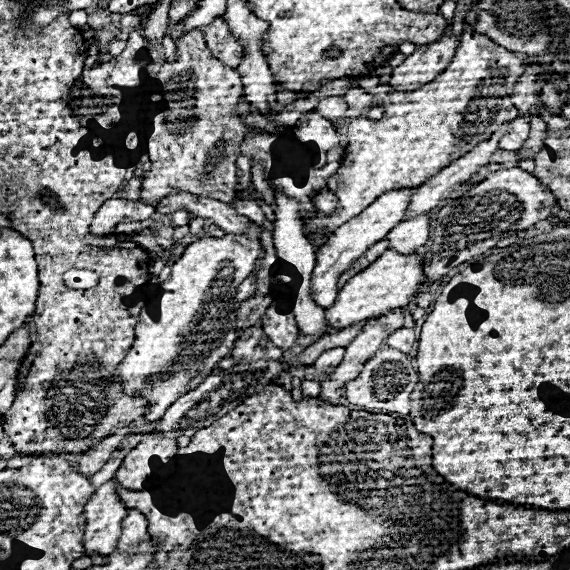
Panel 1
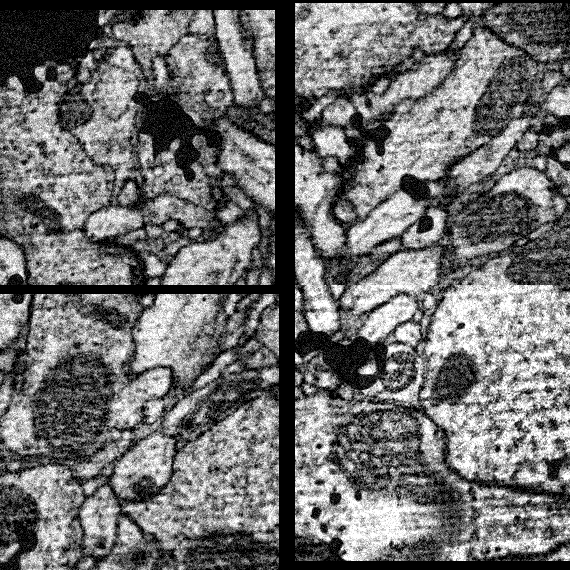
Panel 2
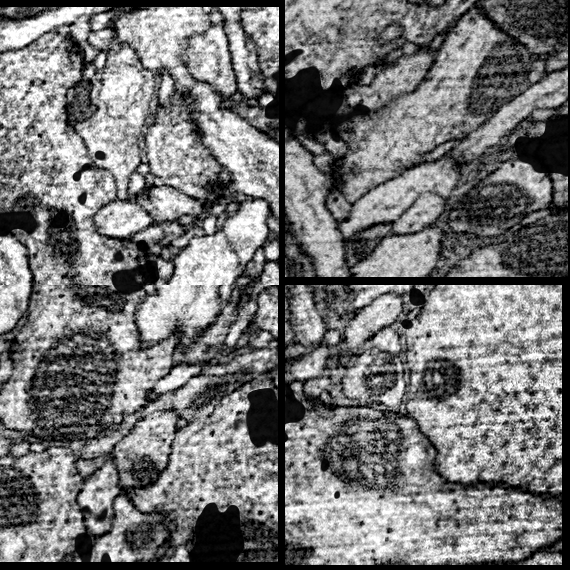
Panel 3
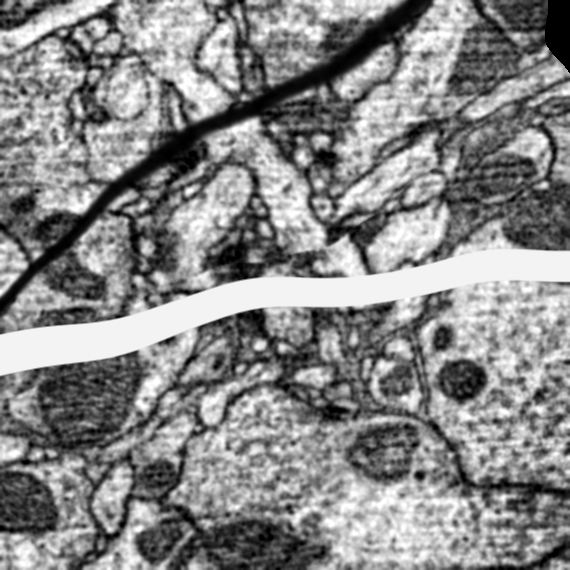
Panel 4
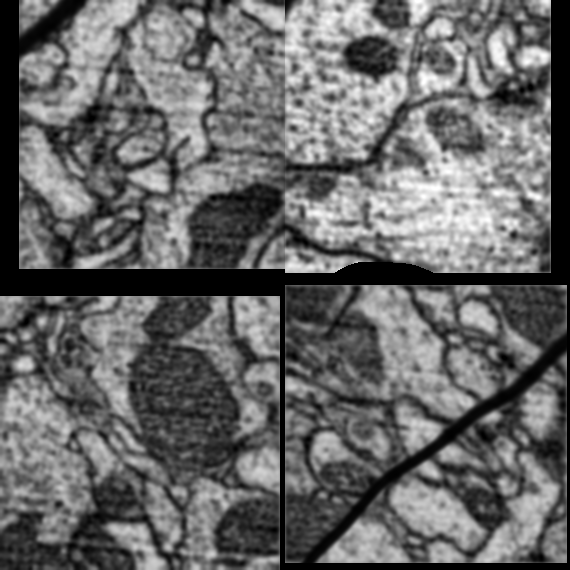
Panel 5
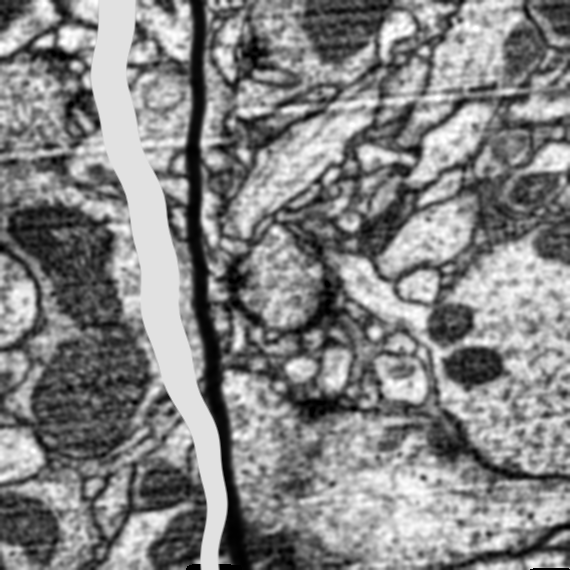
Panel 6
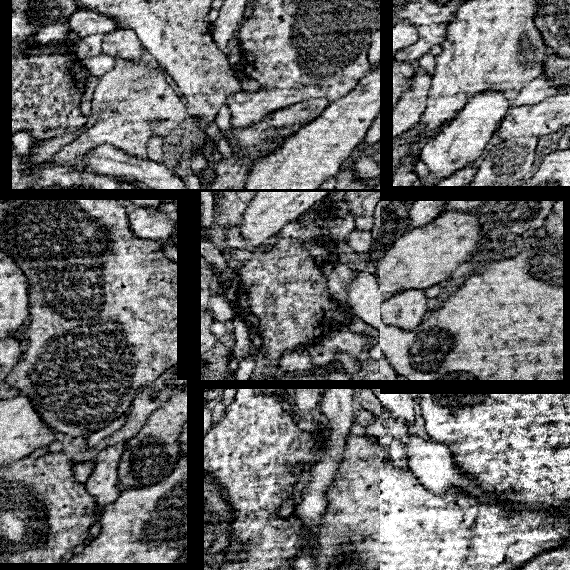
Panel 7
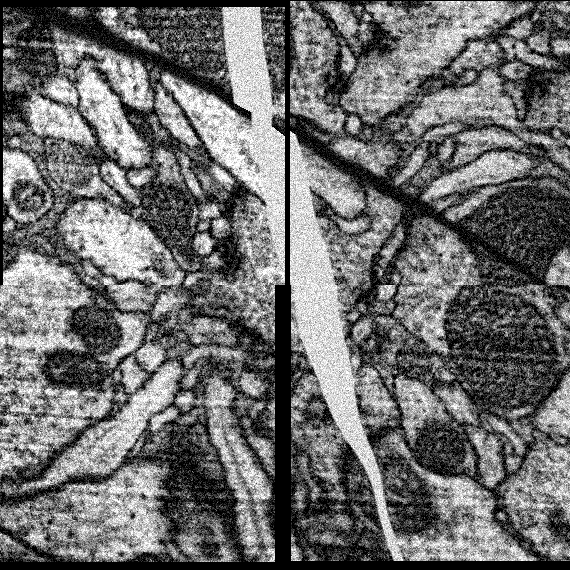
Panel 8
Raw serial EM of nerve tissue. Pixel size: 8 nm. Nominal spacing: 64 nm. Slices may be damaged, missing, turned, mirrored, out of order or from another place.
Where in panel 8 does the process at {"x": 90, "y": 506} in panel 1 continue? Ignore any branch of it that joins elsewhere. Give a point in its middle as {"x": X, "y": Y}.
{"x": 489, "y": 468}

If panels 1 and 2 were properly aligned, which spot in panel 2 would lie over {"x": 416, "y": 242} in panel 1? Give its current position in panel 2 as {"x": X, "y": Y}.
{"x": 425, "y": 245}

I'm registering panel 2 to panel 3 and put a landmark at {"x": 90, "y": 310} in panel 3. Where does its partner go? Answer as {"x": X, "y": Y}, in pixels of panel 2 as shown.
{"x": 91, "y": 326}

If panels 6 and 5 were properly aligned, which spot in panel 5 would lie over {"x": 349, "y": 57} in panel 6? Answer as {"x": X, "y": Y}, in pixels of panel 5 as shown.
{"x": 530, "y": 348}

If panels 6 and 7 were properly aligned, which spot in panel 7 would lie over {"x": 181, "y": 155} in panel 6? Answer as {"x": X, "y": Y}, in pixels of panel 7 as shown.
{"x": 156, "y": 144}

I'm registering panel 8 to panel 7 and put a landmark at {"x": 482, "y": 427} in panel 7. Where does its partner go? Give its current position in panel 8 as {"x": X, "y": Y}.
{"x": 55, "y": 406}

